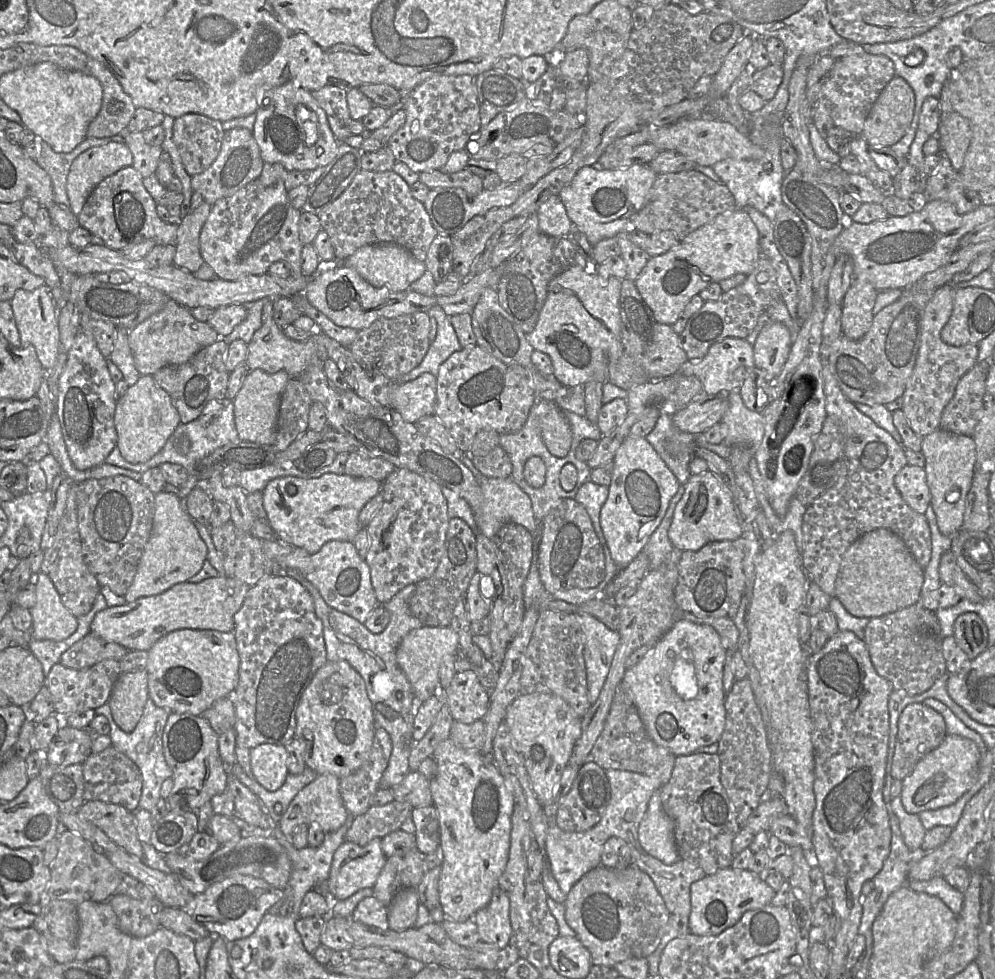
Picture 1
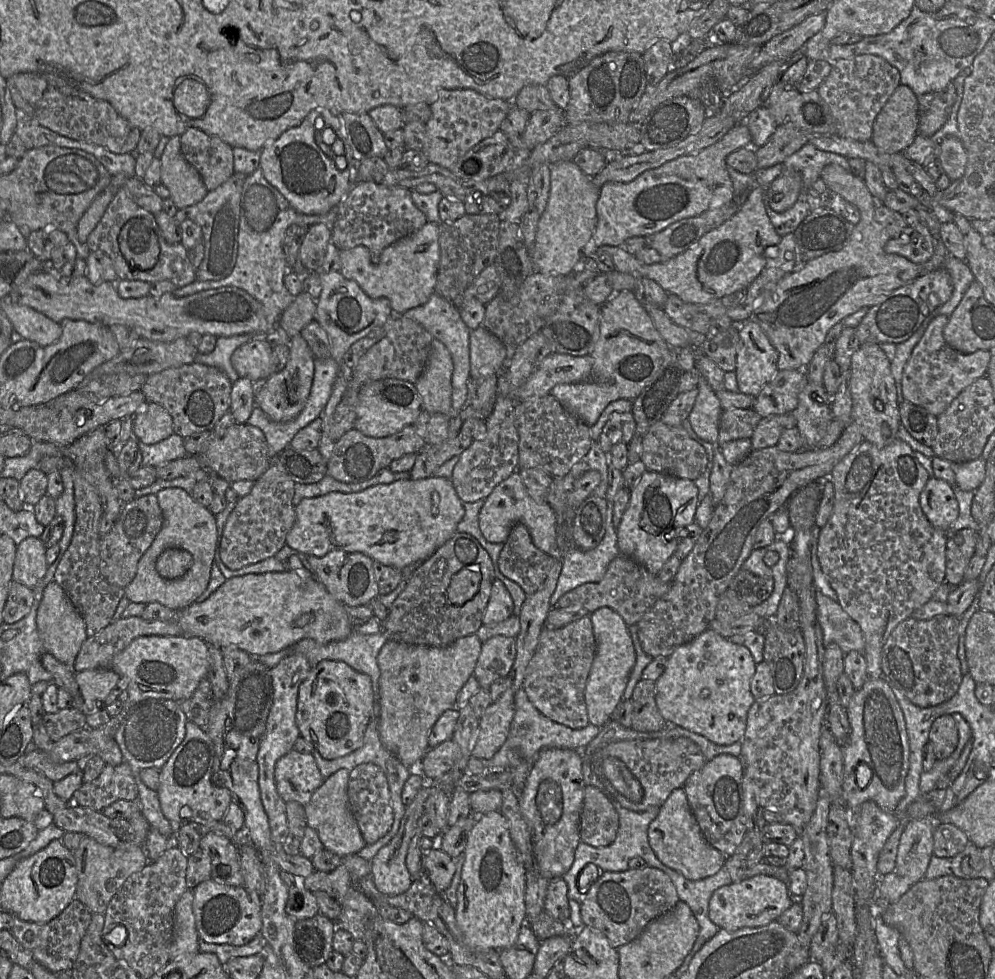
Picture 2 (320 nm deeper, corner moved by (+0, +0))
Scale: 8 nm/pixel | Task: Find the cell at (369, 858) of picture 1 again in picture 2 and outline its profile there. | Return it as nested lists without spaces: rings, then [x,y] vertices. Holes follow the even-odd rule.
[[[406,807],[398,832],[371,860],[371,876],[377,890],[384,895],[402,894],[412,884],[413,880],[406,866],[406,856],[418,821],[422,817],[421,815],[415,819],[413,813],[412,807]]]

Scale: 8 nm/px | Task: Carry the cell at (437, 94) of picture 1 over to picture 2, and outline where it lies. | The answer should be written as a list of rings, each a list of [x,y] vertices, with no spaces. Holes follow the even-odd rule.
[[[448,88],[441,89],[429,106],[431,117],[425,123],[426,141],[421,151],[431,163],[449,169],[471,148],[499,130],[511,101],[492,98],[470,88]]]

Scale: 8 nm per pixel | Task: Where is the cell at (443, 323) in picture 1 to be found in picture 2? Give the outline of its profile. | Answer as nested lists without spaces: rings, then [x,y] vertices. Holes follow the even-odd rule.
[[[434,292],[423,306],[412,308],[401,314],[423,326],[433,338],[440,340],[449,350],[453,361],[452,408],[453,417],[467,404],[467,382],[470,378],[470,329],[462,320],[458,308]]]

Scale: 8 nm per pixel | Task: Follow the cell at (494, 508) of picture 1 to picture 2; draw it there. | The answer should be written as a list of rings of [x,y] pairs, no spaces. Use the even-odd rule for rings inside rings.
[[[517,471],[499,483],[485,499],[479,512],[479,527],[487,541],[504,544],[516,523],[527,527],[538,549],[548,555],[558,555],[555,513],[547,501],[537,501],[531,496]]]

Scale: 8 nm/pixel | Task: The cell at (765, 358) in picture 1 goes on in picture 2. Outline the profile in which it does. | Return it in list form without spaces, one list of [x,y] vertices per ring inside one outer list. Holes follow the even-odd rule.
[[[837,164],[824,167],[820,178],[827,188],[846,202],[855,205],[860,211],[860,221],[854,225],[849,243],[839,251],[830,252],[805,263],[802,269],[792,272],[782,278],[775,286],[765,290],[756,303],[751,319],[756,322],[766,334],[772,345],[778,351],[778,370],[805,369],[812,360],[817,349],[823,344],[829,330],[849,315],[863,307],[872,307],[882,301],[894,290],[912,282],[922,274],[943,266],[949,255],[943,242],[935,243],[932,257],[924,264],[916,264],[897,254],[889,254],[884,250],[891,239],[886,229],[875,220],[874,197],[863,179],[847,171]]]

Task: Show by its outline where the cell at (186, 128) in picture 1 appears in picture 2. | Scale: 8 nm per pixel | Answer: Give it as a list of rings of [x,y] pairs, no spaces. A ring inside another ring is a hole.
[[[189,127],[180,136],[180,144],[182,155],[198,171],[208,191],[234,174],[233,147],[219,137]]]

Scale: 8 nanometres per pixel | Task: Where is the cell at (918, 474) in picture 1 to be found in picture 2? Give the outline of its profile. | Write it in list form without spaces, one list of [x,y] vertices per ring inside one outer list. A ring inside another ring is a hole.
[[[930,477],[920,493],[921,509],[930,523],[946,532],[959,515],[953,488],[945,480]]]

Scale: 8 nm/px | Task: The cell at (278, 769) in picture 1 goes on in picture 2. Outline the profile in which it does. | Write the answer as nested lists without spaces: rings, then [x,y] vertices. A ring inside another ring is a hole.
[[[291,750],[275,765],[276,788],[285,802],[296,801],[306,805],[324,779],[312,753]]]

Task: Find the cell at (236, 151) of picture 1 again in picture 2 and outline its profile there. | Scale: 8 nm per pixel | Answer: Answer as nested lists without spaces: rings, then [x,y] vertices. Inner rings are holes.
[[[234,173],[222,185],[212,191],[208,191],[203,200],[195,205],[178,209],[175,214],[174,219],[177,225],[180,225],[186,219],[191,219],[201,227],[204,257],[197,269],[198,280],[221,280],[229,276],[234,269],[238,252],[240,199],[243,182],[246,177]]]

